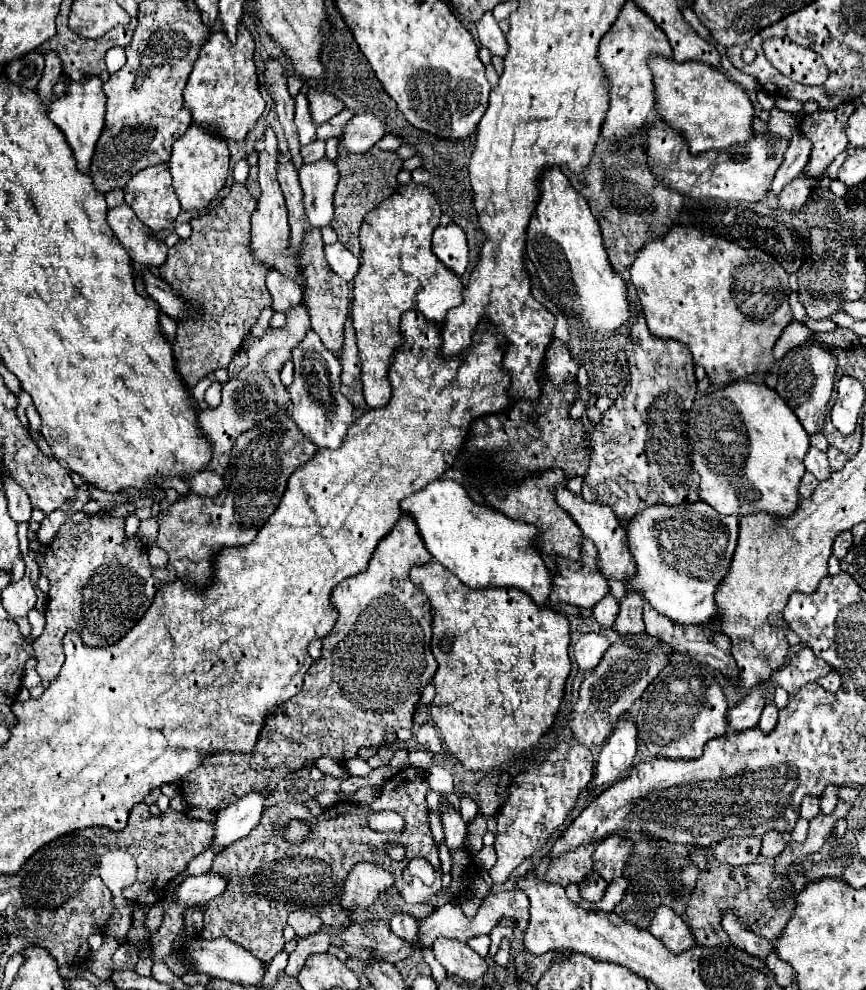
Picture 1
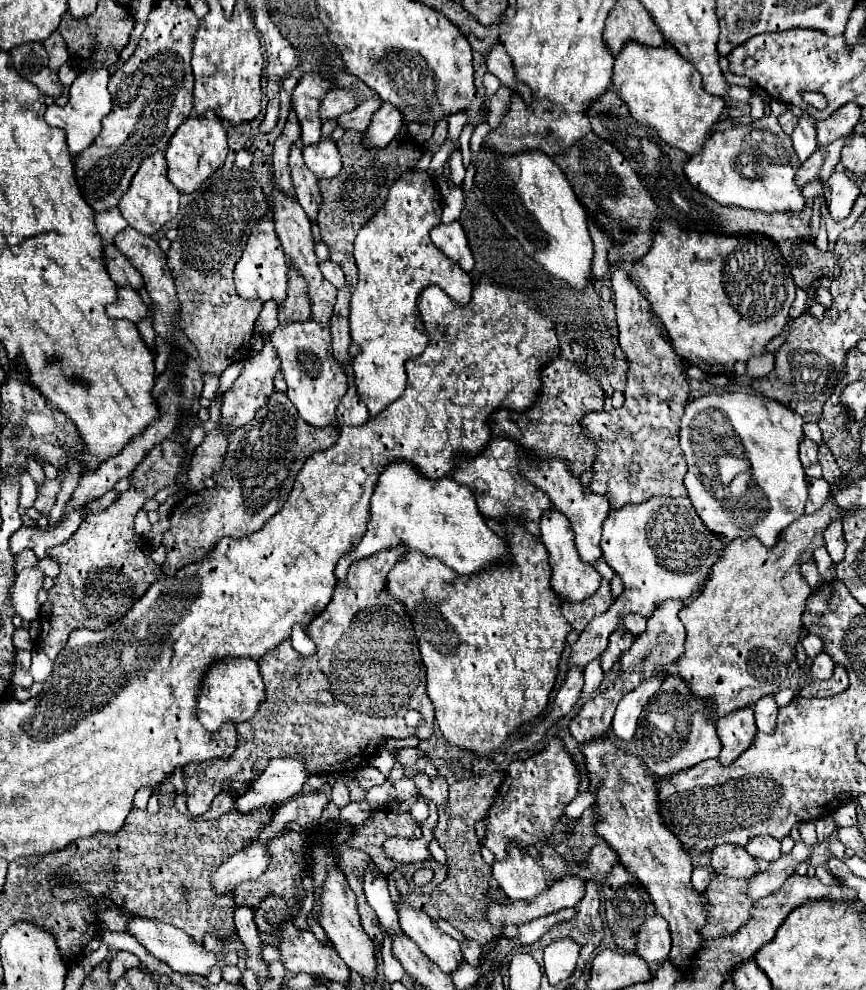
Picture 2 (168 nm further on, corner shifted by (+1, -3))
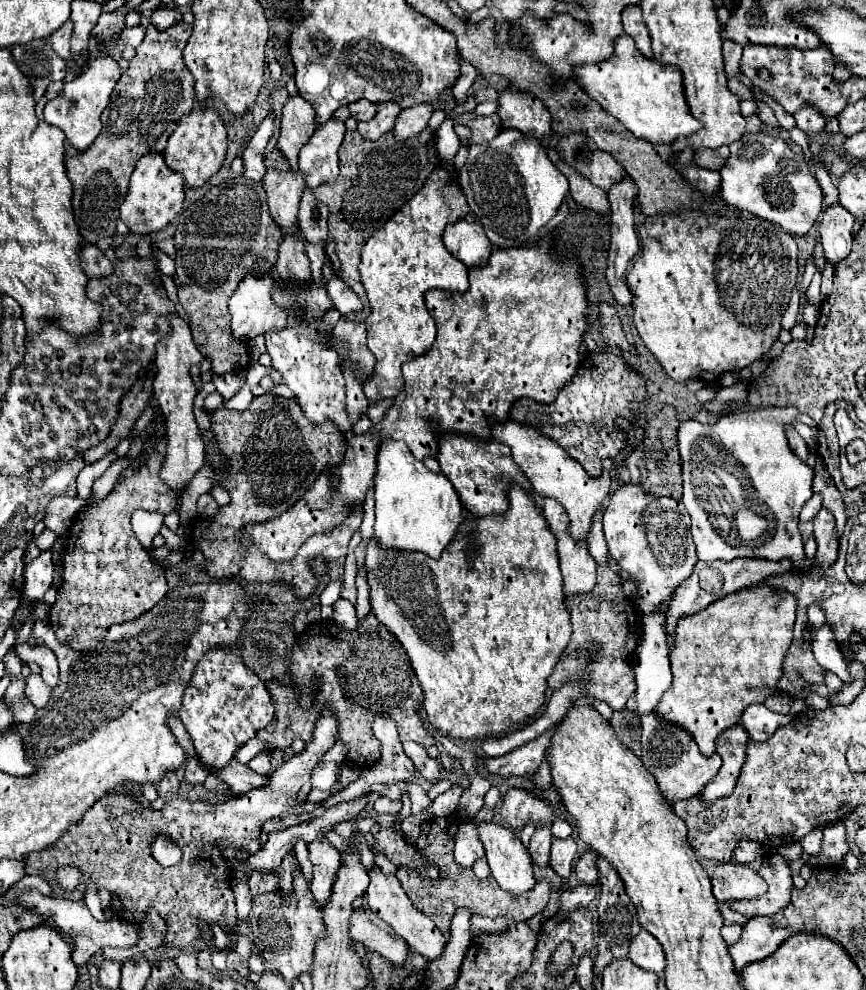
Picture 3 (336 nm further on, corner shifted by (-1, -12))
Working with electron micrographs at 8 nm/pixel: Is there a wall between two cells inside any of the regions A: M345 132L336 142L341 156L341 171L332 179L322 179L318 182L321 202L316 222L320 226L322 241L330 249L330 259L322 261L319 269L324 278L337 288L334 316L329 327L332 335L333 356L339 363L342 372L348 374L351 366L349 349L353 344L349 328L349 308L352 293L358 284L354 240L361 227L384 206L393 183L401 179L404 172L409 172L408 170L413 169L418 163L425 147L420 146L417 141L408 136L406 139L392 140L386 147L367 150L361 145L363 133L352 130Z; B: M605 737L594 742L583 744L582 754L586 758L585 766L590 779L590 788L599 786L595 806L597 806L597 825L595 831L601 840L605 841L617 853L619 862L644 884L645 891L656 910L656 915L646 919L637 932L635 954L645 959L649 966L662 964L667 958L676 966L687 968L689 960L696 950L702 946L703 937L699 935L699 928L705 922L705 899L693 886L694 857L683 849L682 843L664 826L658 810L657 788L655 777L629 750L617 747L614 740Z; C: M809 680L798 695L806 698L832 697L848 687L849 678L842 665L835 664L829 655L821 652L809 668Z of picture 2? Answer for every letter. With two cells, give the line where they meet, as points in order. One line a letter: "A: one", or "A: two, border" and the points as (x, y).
A: two, border (330, 259), (344, 273), (344, 284), (337, 289)
B: two, border (656, 914), (659, 914), (668, 924), (671, 940), (668, 957)
C: two, border (835, 664), (832, 674), (827, 679), (808, 681)

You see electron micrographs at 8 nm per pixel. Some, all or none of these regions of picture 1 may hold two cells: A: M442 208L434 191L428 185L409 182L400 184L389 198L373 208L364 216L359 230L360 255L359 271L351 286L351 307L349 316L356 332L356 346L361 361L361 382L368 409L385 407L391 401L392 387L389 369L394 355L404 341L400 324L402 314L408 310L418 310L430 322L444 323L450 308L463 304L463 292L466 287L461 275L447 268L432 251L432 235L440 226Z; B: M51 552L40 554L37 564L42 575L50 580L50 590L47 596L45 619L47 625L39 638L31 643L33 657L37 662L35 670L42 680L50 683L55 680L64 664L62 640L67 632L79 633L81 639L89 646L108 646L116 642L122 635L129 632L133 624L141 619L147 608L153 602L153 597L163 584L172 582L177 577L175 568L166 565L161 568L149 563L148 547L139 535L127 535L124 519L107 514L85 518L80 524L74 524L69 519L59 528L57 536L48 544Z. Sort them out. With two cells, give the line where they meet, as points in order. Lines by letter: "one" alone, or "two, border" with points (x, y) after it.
A: one
B: one

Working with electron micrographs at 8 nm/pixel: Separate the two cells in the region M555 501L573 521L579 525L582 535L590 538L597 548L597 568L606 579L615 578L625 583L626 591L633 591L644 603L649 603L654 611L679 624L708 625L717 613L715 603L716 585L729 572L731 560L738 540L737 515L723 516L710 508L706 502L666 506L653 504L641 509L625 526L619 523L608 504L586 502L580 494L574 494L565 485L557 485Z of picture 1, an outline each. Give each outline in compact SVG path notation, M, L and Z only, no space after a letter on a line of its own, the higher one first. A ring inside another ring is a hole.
M565 485L556 486L555 501L579 525L582 535L590 538L593 544L595 544L598 554L596 564L603 576L606 579L615 578L615 580L624 582L626 577L630 576L632 571L634 571L634 560L630 556L629 549L626 545L625 526L619 523L619 520L617 520L609 505L601 502L586 502L580 494L570 492Z
M703 501L676 506L659 503L641 509L624 527L626 545L634 560L634 571L624 581L626 591L635 592L644 603L649 603L654 611L679 624L711 626L717 613L714 597L716 585L729 572L737 547L738 519L737 515L719 514Z

